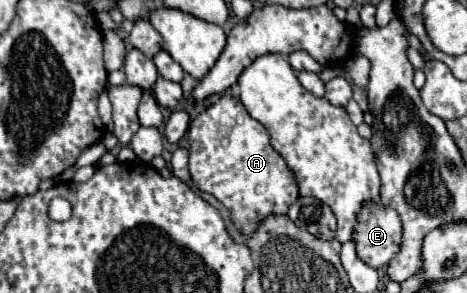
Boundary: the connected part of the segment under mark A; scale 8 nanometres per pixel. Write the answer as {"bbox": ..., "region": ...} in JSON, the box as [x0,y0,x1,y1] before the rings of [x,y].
{"bbox":[190,94,298,236],"region":[[[224,94],[216,104],[190,122],[190,178],[192,182],[212,196],[216,196],[232,214],[236,228],[250,236],[252,228],[272,212],[286,214],[298,194],[298,182],[286,160],[272,148],[268,130],[256,122],[242,102]]]}

